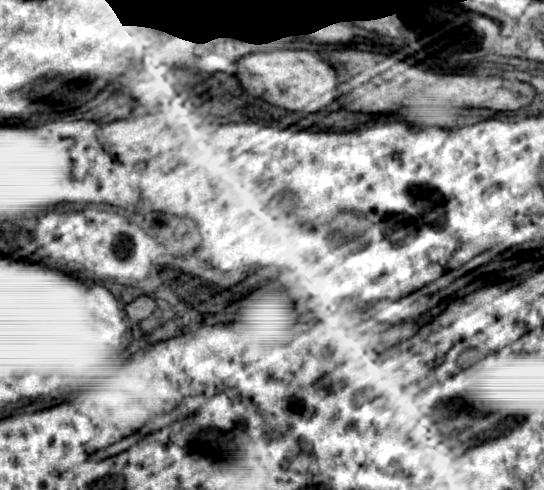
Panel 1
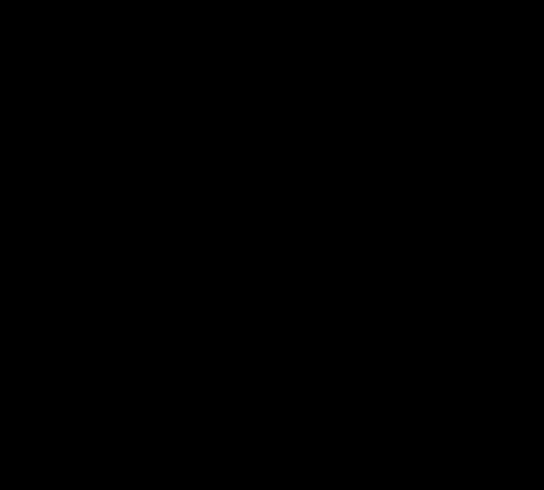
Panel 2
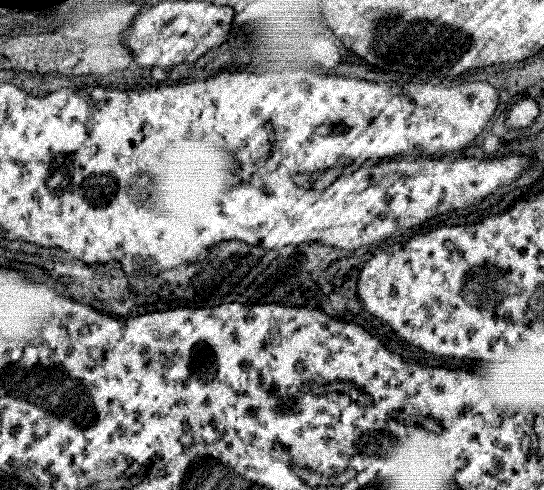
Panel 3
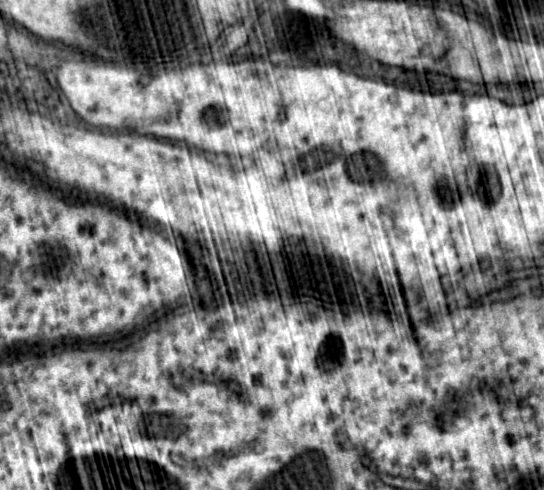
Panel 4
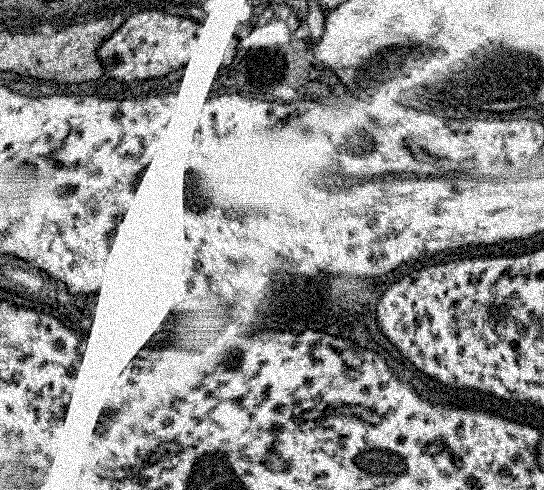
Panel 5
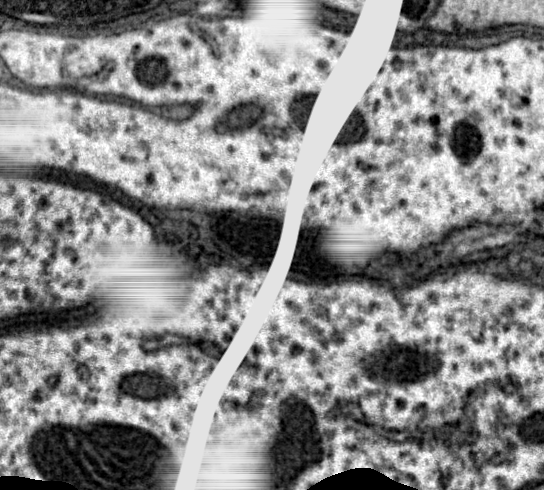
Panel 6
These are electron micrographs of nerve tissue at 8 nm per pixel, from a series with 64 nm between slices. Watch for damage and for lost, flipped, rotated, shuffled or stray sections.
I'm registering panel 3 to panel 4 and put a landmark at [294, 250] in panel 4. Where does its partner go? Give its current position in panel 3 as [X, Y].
[246, 259]

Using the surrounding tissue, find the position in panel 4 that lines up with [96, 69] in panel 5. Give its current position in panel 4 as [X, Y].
[457, 66]

